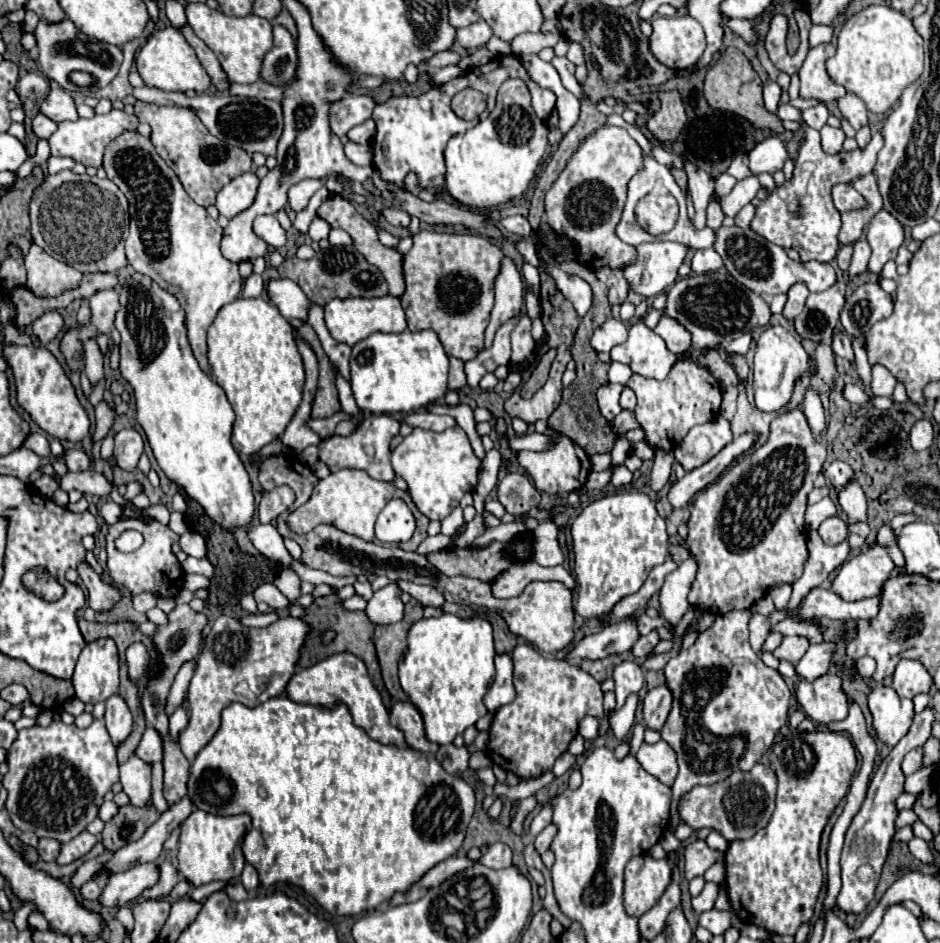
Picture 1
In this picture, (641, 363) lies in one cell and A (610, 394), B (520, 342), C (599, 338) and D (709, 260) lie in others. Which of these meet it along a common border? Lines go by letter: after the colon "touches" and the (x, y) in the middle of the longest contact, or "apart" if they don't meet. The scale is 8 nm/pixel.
A: apart
B: apart
C: touches (623, 342)
D: apart

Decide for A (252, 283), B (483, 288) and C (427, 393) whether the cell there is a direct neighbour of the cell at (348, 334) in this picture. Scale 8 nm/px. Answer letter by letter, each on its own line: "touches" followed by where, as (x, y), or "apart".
A: apart
B: touches (404, 312)
C: touches (379, 331)

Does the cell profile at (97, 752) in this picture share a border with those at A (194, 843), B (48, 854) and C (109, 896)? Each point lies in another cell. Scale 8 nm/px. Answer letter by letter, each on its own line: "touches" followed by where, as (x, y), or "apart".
A: apart
B: touches (52, 838)
C: apart

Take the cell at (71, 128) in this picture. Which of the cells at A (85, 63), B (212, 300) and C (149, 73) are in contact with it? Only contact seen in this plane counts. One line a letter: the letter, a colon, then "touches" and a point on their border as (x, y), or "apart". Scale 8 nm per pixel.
A: apart
B: touches (111, 140)
C: apart

